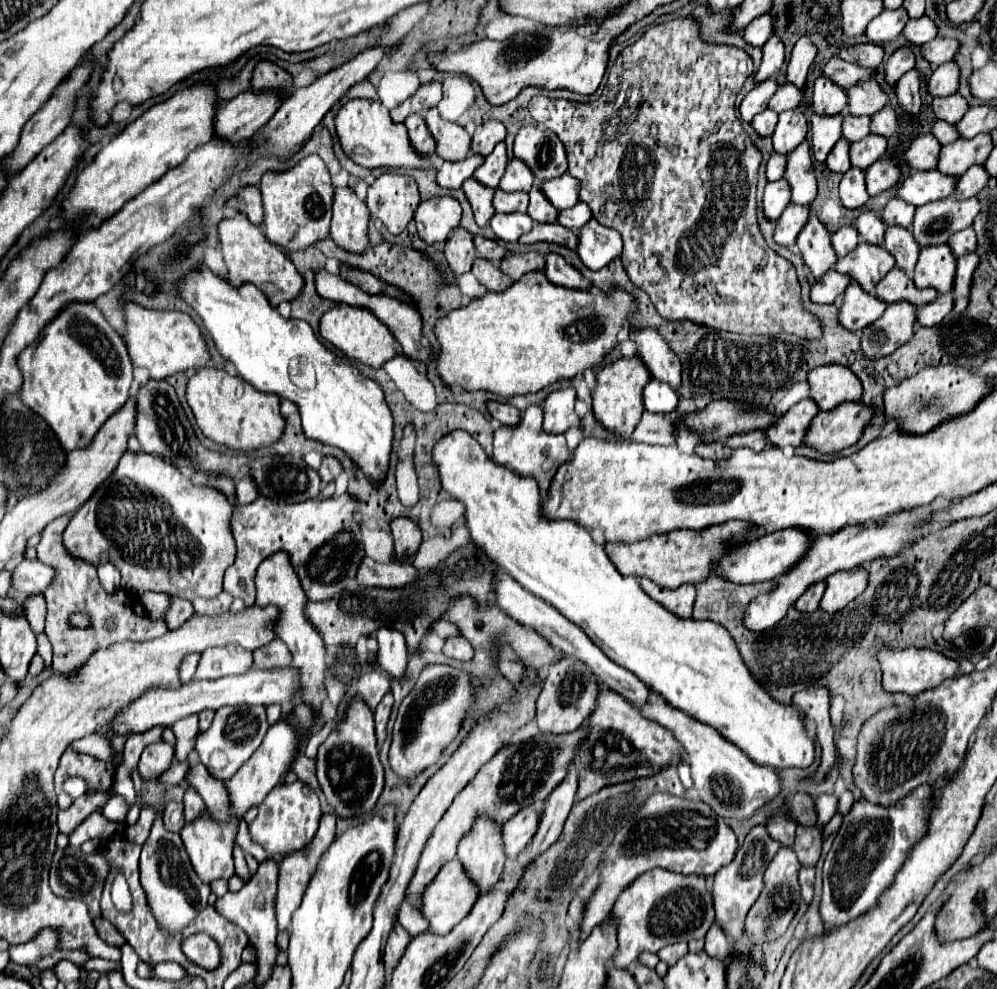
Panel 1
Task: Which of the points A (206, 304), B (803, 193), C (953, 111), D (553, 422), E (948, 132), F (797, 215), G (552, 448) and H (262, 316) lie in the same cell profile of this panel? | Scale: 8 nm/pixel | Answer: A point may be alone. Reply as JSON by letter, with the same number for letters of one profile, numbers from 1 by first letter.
{"A":1,"B":2,"C":3,"D":4,"E":5,"F":6,"G":7,"H":1}

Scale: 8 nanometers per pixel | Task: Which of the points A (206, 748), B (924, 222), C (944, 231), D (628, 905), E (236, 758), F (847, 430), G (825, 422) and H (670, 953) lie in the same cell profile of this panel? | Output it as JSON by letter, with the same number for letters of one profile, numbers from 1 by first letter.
{"A":1,"B":2,"C":2,"D":3,"E":1,"F":4,"G":4,"H":5}

